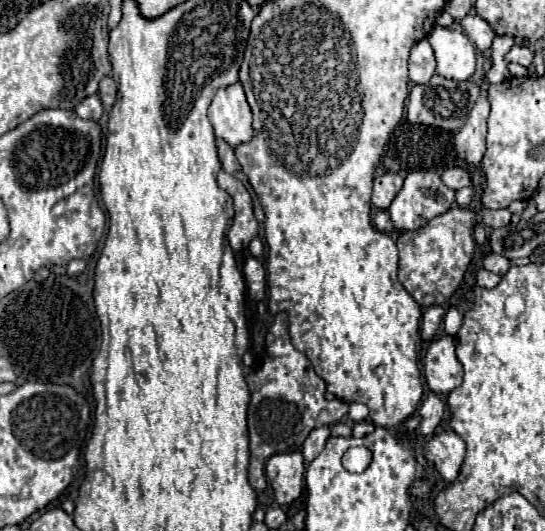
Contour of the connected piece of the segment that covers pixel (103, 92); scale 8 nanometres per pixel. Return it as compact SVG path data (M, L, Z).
M107 76L107 78L101 80L101 84L99 84L99 96L103 100L103 108L111 110L111 106L117 100L117 86L115 86L113 76Z

